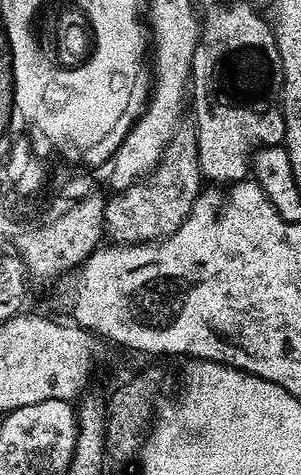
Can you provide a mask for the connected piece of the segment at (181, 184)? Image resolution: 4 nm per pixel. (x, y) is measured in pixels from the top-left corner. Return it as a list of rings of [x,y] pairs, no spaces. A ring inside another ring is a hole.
[[[183,125],[171,138],[158,166],[142,181],[105,203],[105,231],[115,245],[138,245],[166,240],[184,223],[204,186],[199,167],[199,140],[194,126]]]

